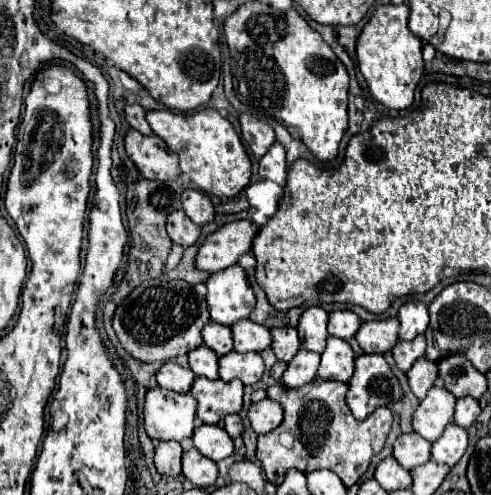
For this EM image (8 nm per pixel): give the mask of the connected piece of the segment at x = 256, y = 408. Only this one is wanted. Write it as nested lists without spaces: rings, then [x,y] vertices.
[[[266,398],[258,404],[250,404],[248,422],[250,422],[252,430],[260,436],[260,434],[272,432],[282,422],[282,414],[284,414],[282,408]]]

